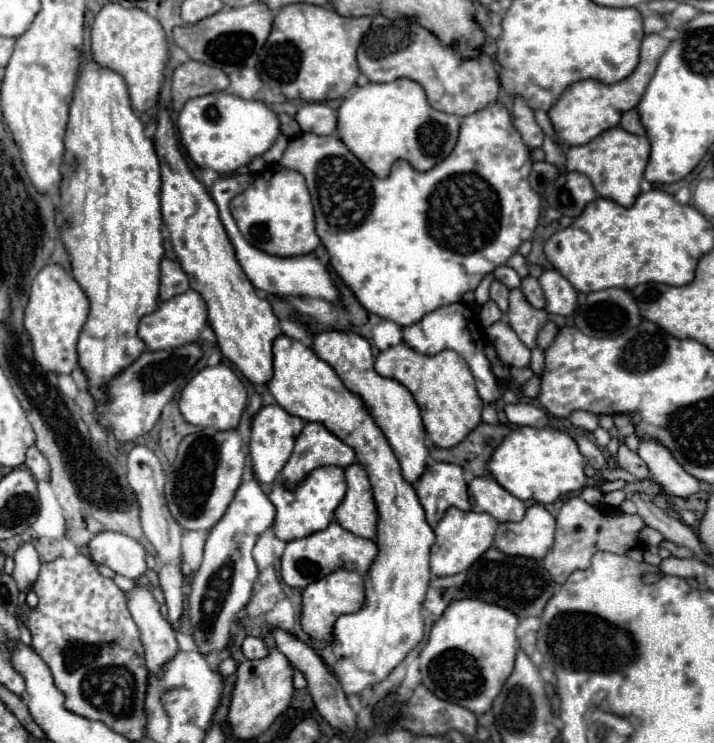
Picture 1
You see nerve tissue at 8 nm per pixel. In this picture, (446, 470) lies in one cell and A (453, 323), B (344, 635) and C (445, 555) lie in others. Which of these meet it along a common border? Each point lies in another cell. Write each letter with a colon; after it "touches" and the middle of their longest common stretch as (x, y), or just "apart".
A: apart
B: touches (422, 507)
C: touches (446, 512)

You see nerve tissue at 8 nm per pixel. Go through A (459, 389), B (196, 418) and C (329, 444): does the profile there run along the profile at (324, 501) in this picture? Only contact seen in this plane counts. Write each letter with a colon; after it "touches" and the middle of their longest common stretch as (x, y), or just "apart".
A: apart
B: apart
C: touches (309, 472)

